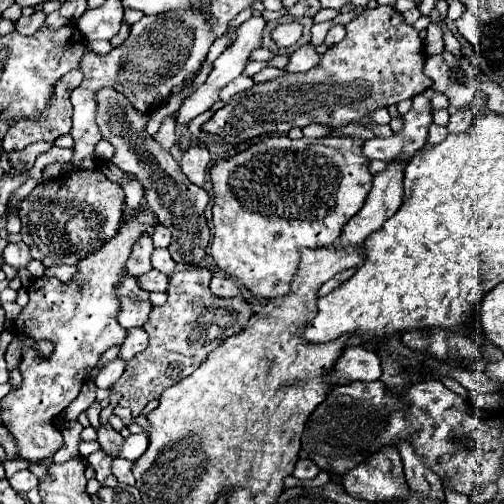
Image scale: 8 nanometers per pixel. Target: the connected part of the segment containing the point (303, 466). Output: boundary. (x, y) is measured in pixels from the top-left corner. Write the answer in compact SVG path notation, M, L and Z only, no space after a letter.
M299 459L293 475L295 475L297 479L303 479L303 481L305 481L305 479L315 479L319 471L321 471L321 469L315 467L315 463L313 463L311 459Z

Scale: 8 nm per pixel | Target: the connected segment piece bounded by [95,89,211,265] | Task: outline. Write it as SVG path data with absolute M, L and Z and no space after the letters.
M99 89L95 99L99 131L103 139L107 139L115 147L115 155L111 161L125 173L135 175L137 181L143 185L147 205L157 215L159 223L165 225L173 235L169 253L173 255L175 263L201 263L211 237L211 233L207 231L207 221L203 217L205 205L209 203L209 193L203 187L193 185L183 175L173 155L165 151L163 145L153 139L153 135L147 133L147 123L151 119L149 113L137 111L129 103L129 99L119 95L115 89Z

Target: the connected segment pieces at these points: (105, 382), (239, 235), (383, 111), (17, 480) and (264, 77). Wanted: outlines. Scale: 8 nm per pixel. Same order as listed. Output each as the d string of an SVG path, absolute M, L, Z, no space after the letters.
M115 359L115 361L107 363L107 365L99 371L99 375L95 377L95 385L97 385L99 389L109 389L111 385L115 385L115 383L119 381L119 377L123 375L123 371L125 371L125 361L123 361L123 359Z
M269 135L229 159L217 159L209 177L215 193L211 255L219 269L239 279L257 299L287 295L299 267L299 249L333 245L341 237L347 221L359 213L371 191L373 175L367 169L369 161L363 159L361 145L361 139L351 137L289 139L287 135Z
M381 108L375 110L373 113L371 113L370 117L364 117L362 119L362 123L365 125L365 123L377 123L380 125L389 124L391 121L391 116L389 115L389 112L386 108Z
M19 471L19 473L15 473L13 477L11 477L11 487L15 489L15 491L19 491L19 493L27 493L27 491L31 491L33 487L37 487L37 483L39 483L39 479L31 473L31 471Z
M268 66L265 69L258 72L257 74L255 74L253 80L255 81L256 84L258 84L271 79L275 79L285 74L287 74L287 71L284 69Z

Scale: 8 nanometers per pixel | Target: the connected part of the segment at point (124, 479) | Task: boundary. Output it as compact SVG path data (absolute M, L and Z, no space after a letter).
M117 457L113 469L115 469L115 477L117 477L119 483L129 485L130 482L135 481L135 477L133 477L133 461Z

